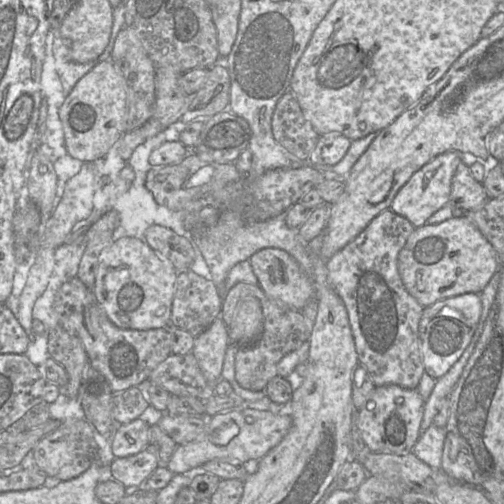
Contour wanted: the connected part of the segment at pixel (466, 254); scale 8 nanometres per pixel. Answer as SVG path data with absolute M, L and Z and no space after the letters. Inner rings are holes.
M463 215L416 227L398 255L403 284L424 308L465 293L480 294L501 266L494 247Z

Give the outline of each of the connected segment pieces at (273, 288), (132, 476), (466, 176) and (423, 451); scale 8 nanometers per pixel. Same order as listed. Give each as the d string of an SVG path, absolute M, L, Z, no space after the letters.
M264 248L249 261L259 285L270 298L298 311L314 298L311 279L285 250Z
M148 445L135 455L114 458L109 466L112 479L130 488L143 485L160 464L155 448Z
M461 161L452 179L448 205L469 211L482 206L488 199L483 184L475 180L470 168Z
M431 424L419 436L411 452L430 467L441 470L445 437L445 428Z

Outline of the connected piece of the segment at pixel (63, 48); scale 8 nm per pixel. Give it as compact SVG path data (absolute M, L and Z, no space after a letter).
M57 30L51 36L52 53L55 58L56 71L60 77L63 90L67 95L75 84L88 73L95 65L97 60L87 63L77 63L70 59L67 41L60 37Z

